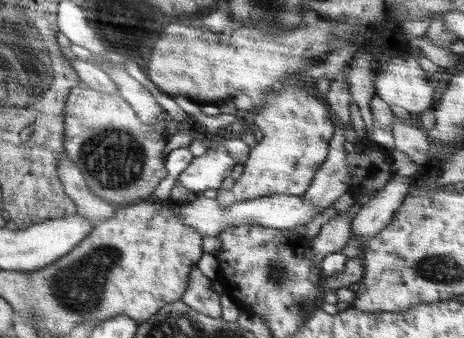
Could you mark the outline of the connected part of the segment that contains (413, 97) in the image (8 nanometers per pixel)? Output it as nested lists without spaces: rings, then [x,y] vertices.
[[[408,52],[395,56],[386,66],[380,66],[375,78],[375,94],[382,98],[389,107],[399,106],[408,113],[424,113],[427,109],[435,107],[434,88],[438,85],[440,72],[430,79],[426,77],[417,58],[408,55]]]

